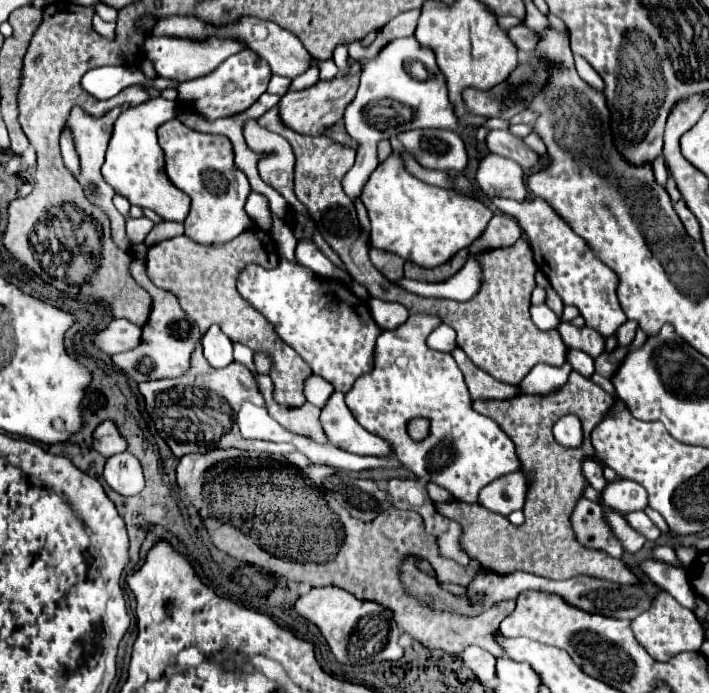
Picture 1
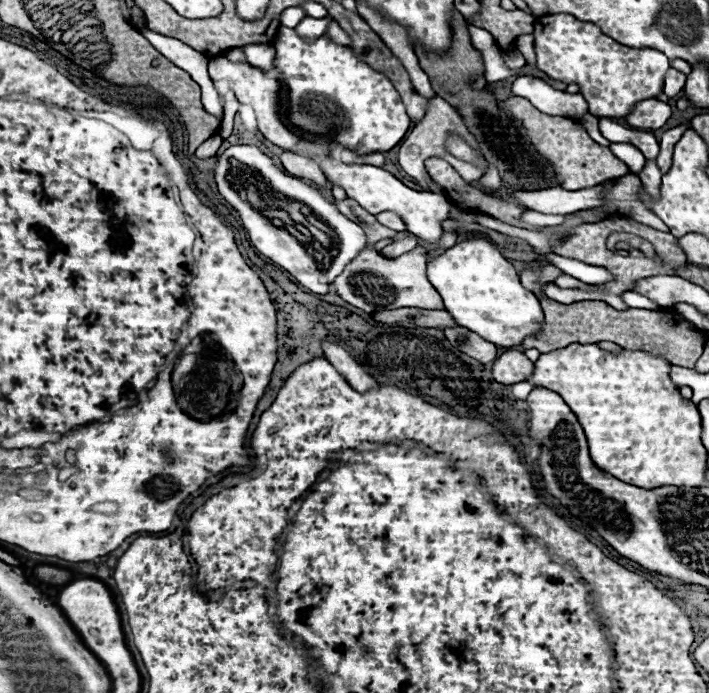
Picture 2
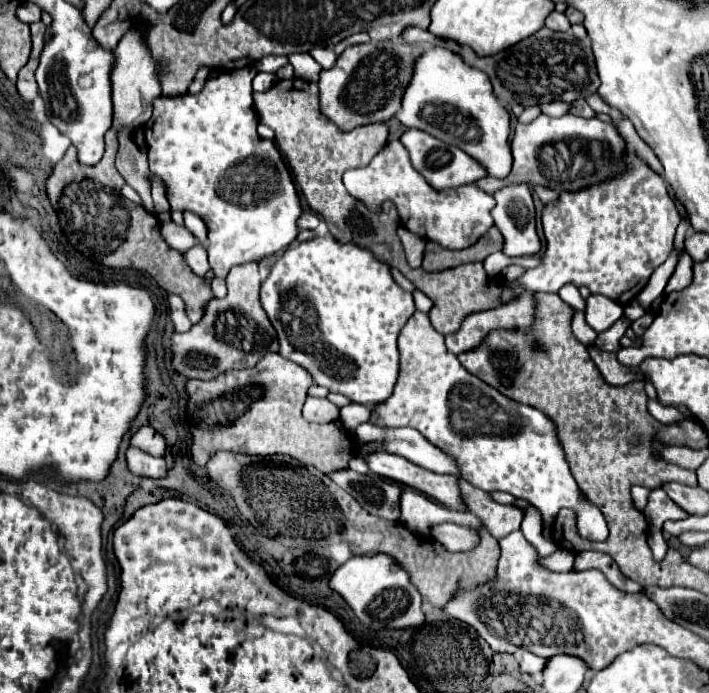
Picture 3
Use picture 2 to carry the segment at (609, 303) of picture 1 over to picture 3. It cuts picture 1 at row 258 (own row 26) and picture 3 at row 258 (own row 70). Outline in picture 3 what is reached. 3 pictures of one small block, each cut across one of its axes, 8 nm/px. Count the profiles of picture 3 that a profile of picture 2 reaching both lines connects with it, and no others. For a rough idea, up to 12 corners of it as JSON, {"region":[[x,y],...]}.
{"region":[[628,146],[628,170],[542,212],[526,292],[586,286],[628,304],[680,214]]}

